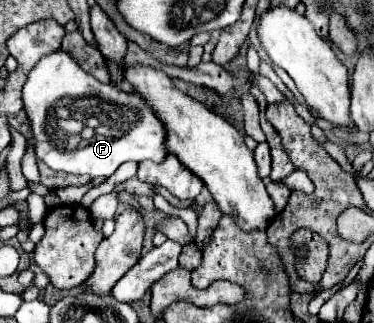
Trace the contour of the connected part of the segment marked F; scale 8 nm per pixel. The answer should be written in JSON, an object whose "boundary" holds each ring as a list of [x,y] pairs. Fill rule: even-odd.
{"boundary":[[[58,49],[36,63],[24,85],[22,99],[24,109],[32,121],[32,133],[36,137],[36,157],[54,171],[90,175],[92,179],[96,179],[110,177],[126,161],[162,163],[162,159],[166,159],[168,155],[164,143],[166,129],[158,115],[154,115],[150,105],[146,105],[146,101],[140,99],[138,93],[126,93],[112,83],[110,85],[98,83],[64,49]],[[102,101],[112,103],[112,107],[98,107]]]}

